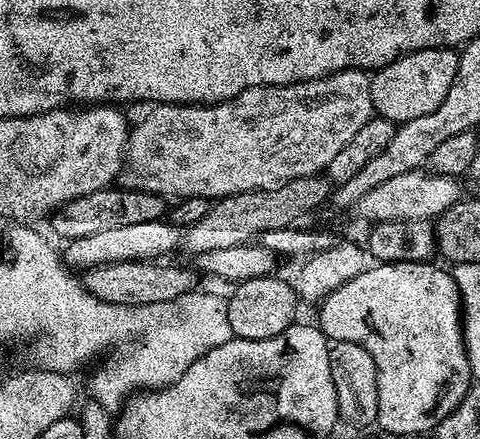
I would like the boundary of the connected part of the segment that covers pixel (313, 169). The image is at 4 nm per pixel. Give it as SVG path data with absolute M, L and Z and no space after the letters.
M346 69L336 71L325 79L311 79L305 83L287 83L285 87L247 87L242 93L238 93L232 99L221 103L158 103L151 108L152 111L140 124L131 128L128 137L128 149L124 152L124 164L122 166L122 183L125 188L138 191L149 191L161 197L173 195L173 200L179 201L186 197L206 197L210 200L218 200L234 193L246 193L247 191L265 191L281 187L286 181L301 179L307 175L321 174L334 161L334 157L366 125L366 121L374 118L370 89L372 81L367 71Z

